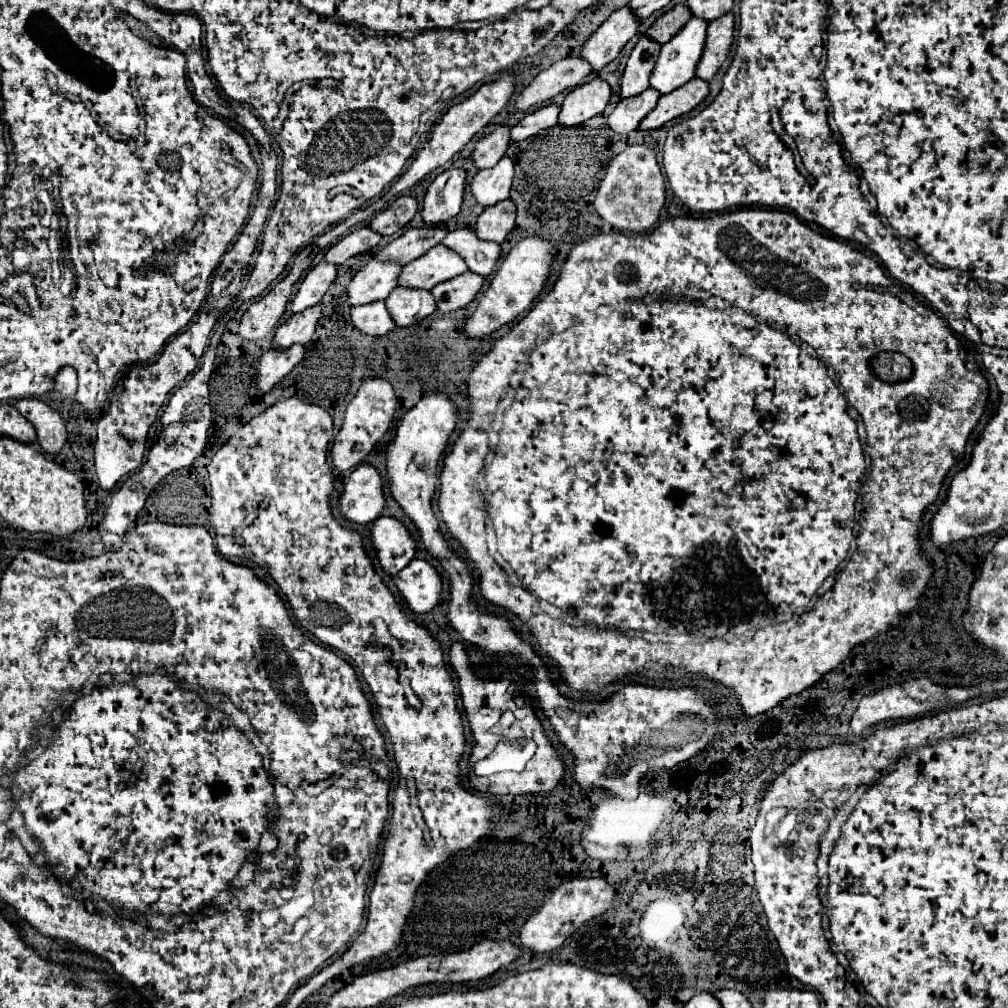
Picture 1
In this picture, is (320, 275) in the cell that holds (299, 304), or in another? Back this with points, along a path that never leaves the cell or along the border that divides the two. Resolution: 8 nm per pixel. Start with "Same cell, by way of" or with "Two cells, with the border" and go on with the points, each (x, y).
Same cell, by way of (305, 290)

